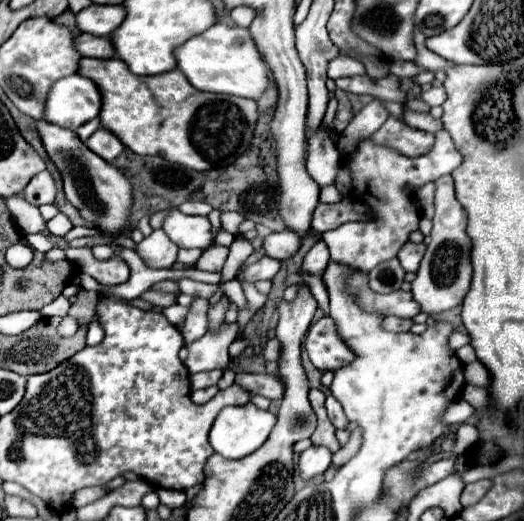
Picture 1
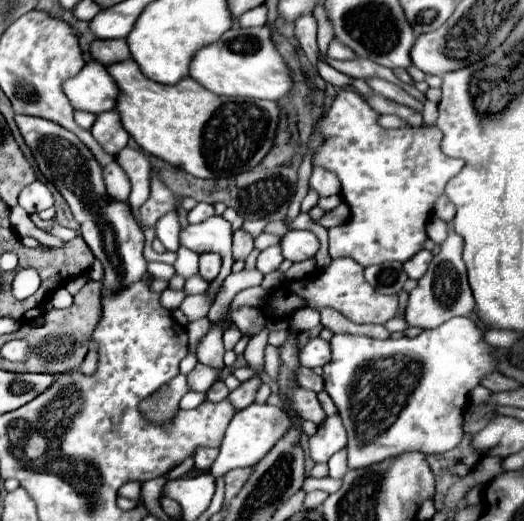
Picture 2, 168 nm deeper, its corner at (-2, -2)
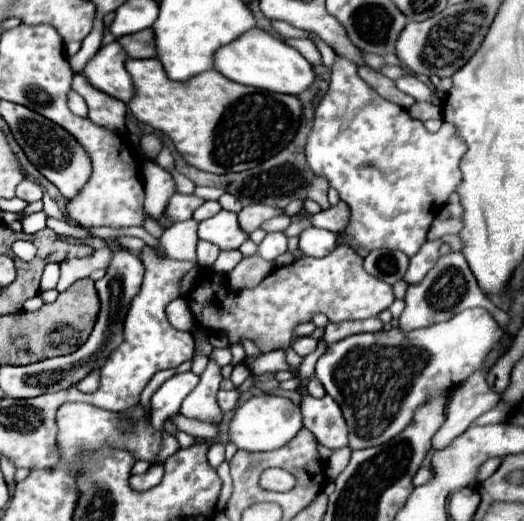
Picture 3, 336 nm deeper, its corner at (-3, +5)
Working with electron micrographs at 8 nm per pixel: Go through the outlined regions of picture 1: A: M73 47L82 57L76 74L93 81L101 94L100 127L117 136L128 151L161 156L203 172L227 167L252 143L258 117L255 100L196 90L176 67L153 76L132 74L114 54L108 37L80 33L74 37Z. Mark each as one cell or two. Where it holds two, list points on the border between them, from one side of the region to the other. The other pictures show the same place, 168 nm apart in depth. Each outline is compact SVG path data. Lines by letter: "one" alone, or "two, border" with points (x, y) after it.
A: two, border (82, 57), (99, 58), (115, 57)

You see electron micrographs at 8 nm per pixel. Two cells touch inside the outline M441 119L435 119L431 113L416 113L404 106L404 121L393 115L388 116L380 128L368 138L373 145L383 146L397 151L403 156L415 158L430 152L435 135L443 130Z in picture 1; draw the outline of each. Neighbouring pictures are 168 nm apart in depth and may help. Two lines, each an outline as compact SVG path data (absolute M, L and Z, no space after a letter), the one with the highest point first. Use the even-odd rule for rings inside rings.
M404 106L404 121L408 126L425 133L436 135L444 129L441 119L435 119L431 113L416 113L409 111L408 106Z
M390 115L387 121L368 138L368 141L376 146L393 149L403 156L415 158L430 152L435 142L435 135L413 129L405 121Z

